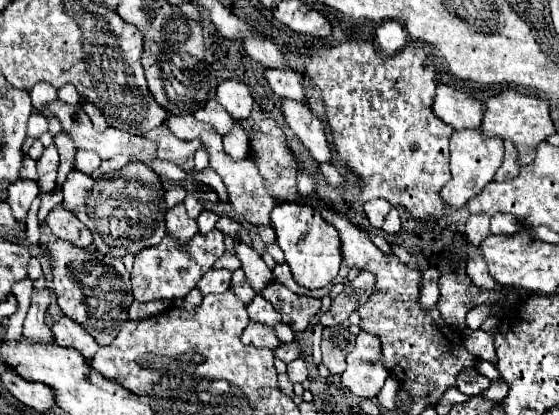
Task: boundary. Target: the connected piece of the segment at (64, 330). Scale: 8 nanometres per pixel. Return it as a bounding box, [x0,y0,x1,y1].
[52,316,98,358]

